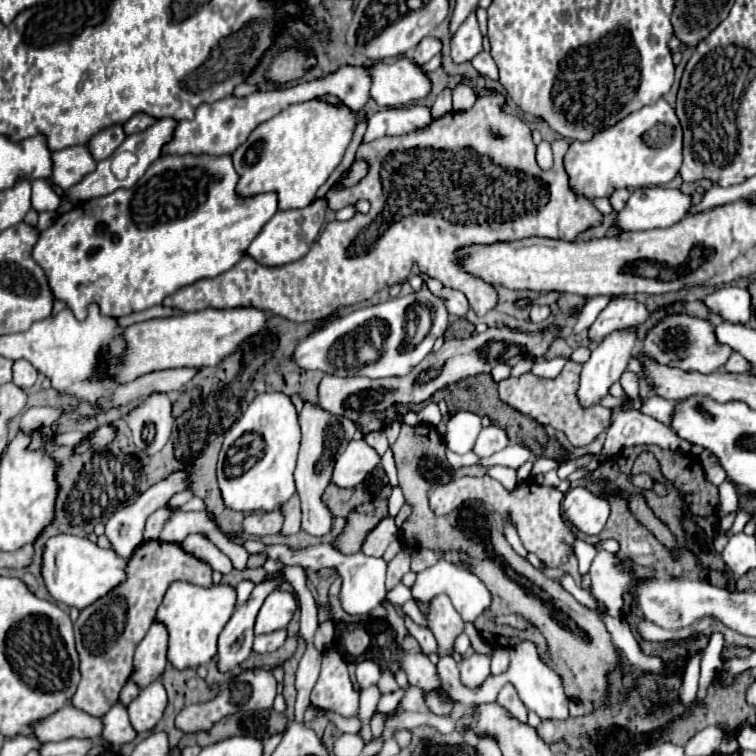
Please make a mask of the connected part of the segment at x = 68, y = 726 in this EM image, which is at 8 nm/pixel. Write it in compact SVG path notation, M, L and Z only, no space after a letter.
M66 704L48 718L34 722L30 728L38 742L66 738L94 738L102 734L102 720L74 708L72 704Z

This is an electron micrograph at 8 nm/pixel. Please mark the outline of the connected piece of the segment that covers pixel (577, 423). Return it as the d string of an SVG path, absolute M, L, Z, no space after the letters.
M568 360L564 370L554 380L544 380L534 374L524 374L518 378L508 378L498 384L500 400L516 408L518 412L534 418L542 426L552 426L556 430L562 430L568 440L574 446L586 446L590 444L604 428L610 426L612 412L600 404L596 406L580 406L580 400L576 398L576 386L580 384L580 364Z

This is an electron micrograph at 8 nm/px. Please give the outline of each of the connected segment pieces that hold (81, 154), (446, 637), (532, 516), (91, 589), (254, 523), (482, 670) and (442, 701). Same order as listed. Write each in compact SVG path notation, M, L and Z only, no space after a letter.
M88 144L58 150L52 154L52 160L54 160L52 182L62 190L70 190L96 168L96 160L92 158Z
M444 594L432 598L430 612L426 614L426 618L430 622L430 630L438 640L438 654L450 654L454 638L464 630L464 620L454 610L450 598Z
M482 476L482 478L456 478L450 484L438 486L436 490L432 490L430 494L430 508L440 516L440 514L448 514L452 512L456 506L460 506L462 502L476 498L480 502L486 502L492 506L492 510L500 516L510 514L512 522L520 534L520 540L524 544L524 548L528 552L534 552L544 564L548 566L560 566L566 562L568 554L572 554L572 548L564 542L570 536L570 528L566 526L564 518L562 518L562 498L564 494L556 488L548 488L548 486L540 486L532 480L524 482L522 486L518 486L514 492L506 492L504 486L490 478L490 476Z
M62 534L50 538L46 544L42 576L48 592L56 602L84 610L86 606L108 594L108 590L114 590L116 586L120 586L120 582L124 582L126 566L128 560L120 558L114 550L104 550L88 538Z
M274 510L274 512L248 514L242 522L242 528L252 536L270 536L278 534L282 524L284 524L284 514L280 510Z
M472 654L460 664L460 680L466 688L478 688L490 676L490 656Z
M426 694L426 702L428 702L430 710L438 716L446 716L452 710L452 704L448 704L446 698L440 694Z

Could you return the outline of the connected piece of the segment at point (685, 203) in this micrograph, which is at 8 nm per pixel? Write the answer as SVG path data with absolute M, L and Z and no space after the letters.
M638 188L632 192L626 208L618 212L618 226L622 230L652 230L652 228L668 228L686 218L692 212L692 196L680 190L670 188Z

